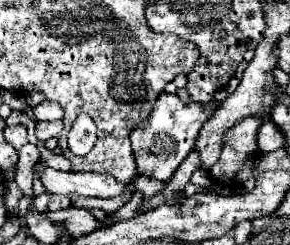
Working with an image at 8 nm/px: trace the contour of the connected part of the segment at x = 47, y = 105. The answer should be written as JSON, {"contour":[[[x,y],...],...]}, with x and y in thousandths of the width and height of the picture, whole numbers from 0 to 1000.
{"contour":[[[148,412],[134,437],[114,445],[114,461],[121,461],[121,486],[128,494],[190,494],[190,486],[210,486],[217,478],[217,445],[203,445],[176,412]]]}

